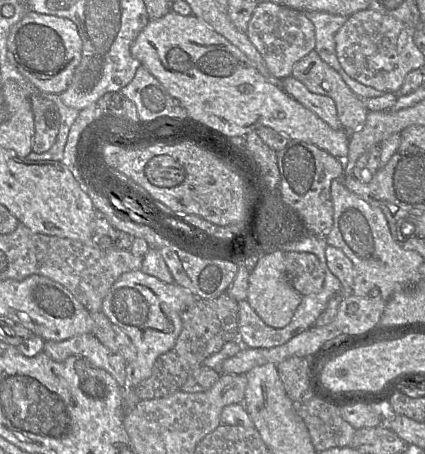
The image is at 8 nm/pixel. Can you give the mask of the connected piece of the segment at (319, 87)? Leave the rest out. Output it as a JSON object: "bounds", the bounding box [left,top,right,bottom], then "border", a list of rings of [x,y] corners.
{"bounds":[292,51,369,133],"border":[[[311,51],[294,64],[292,76],[310,92],[328,96],[335,102],[337,117],[347,132],[353,133],[364,125],[369,111],[362,99],[316,51]]]}

